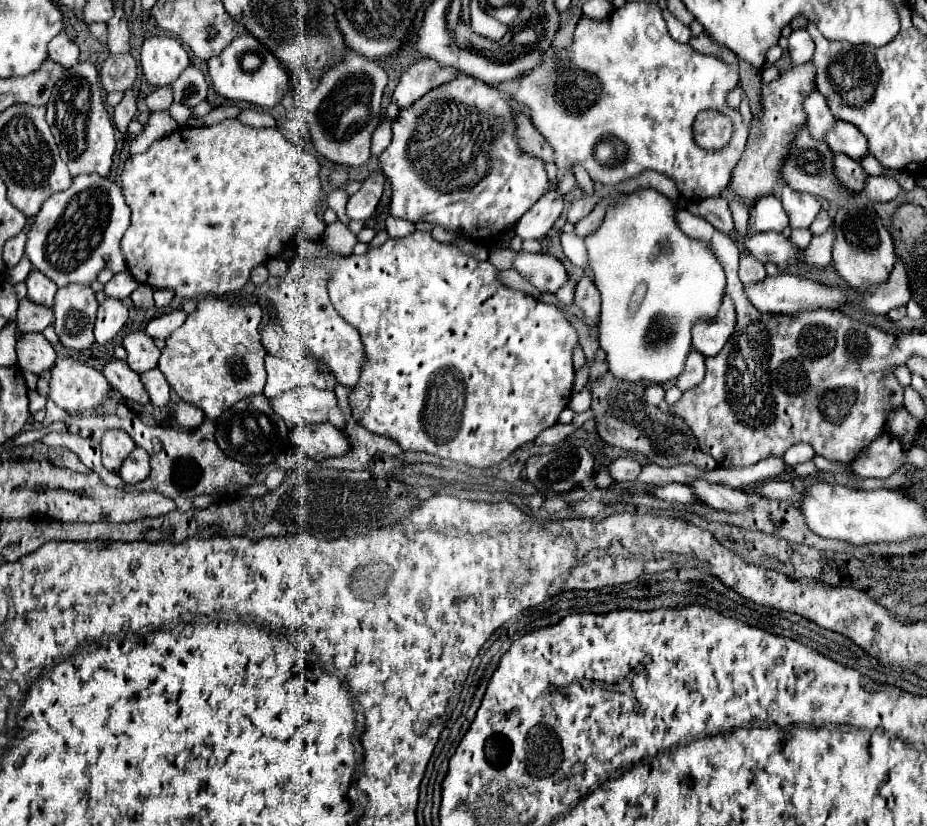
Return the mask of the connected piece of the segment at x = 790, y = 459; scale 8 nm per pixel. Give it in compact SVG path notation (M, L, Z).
M796 444L796 446L792 446L792 448L784 454L784 462L786 462L790 468L794 468L794 466L798 466L798 464L804 464L804 462L814 460L814 456L816 456L816 454L814 450L810 448L809 444Z

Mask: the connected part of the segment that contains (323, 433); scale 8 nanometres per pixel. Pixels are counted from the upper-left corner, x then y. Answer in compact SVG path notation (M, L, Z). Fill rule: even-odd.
M302 424L290 434L292 440L312 458L340 458L350 452L350 444L344 432L336 430L332 424Z

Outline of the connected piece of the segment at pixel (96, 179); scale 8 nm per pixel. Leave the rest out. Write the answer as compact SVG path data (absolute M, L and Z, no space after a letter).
M94 174L76 176L66 192L56 192L42 204L42 210L38 212L32 228L26 234L28 238L26 238L24 256L32 262L32 266L38 272L48 276L58 288L64 288L68 284L92 286L92 282L102 270L110 270L112 274L126 270L120 252L120 240L128 230L128 226L130 226L130 208L124 202L122 190L112 180Z

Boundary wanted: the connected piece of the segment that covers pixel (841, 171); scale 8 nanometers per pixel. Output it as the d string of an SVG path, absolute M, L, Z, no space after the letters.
M834 154L834 166L838 168L838 176L842 176L842 184L848 184L848 188L854 188L854 192L864 190L868 176L856 160L850 160L842 154Z

